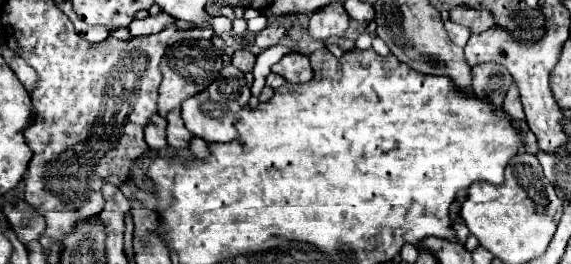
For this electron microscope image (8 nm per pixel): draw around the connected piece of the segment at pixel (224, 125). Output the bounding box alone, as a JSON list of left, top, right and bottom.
[182,66,252,142]

